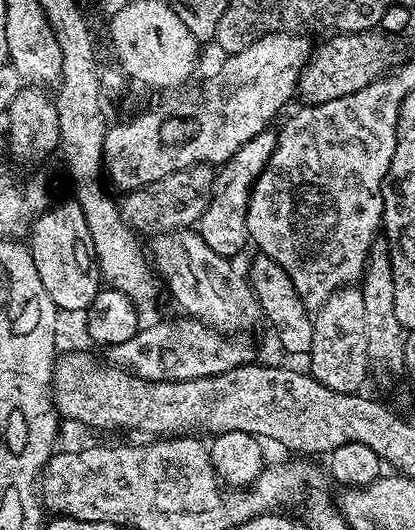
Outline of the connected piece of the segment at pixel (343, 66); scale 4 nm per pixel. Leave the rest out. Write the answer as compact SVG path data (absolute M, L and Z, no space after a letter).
M382 31L348 32L335 34L323 45L316 47L311 58L303 67L297 85L298 99L303 99L304 105L324 104L333 102L342 96L353 94L388 71L387 63L391 60L391 44Z

